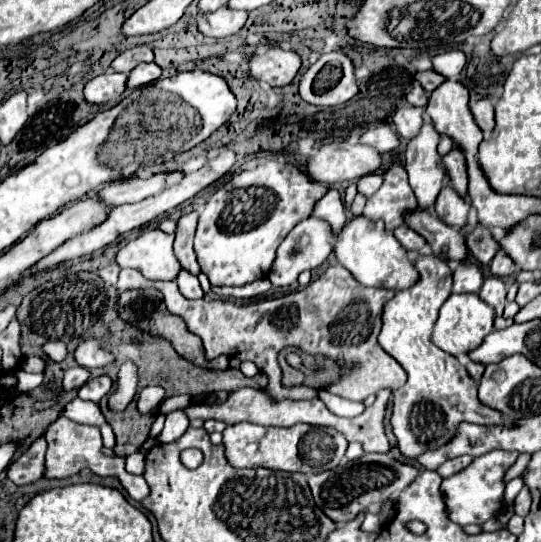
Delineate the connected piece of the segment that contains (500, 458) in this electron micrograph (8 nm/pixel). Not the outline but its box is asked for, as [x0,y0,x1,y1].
[440,451,518,525]

